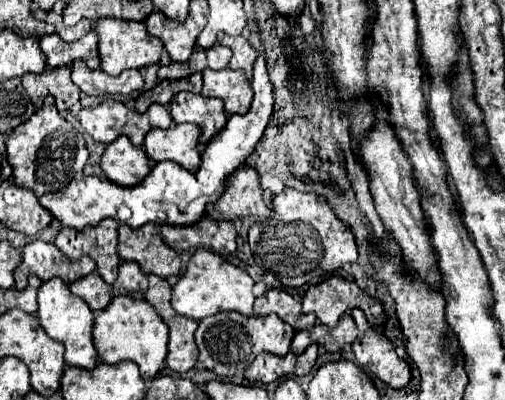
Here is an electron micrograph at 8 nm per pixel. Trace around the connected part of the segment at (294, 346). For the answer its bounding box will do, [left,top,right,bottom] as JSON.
[291,332,311,354]

